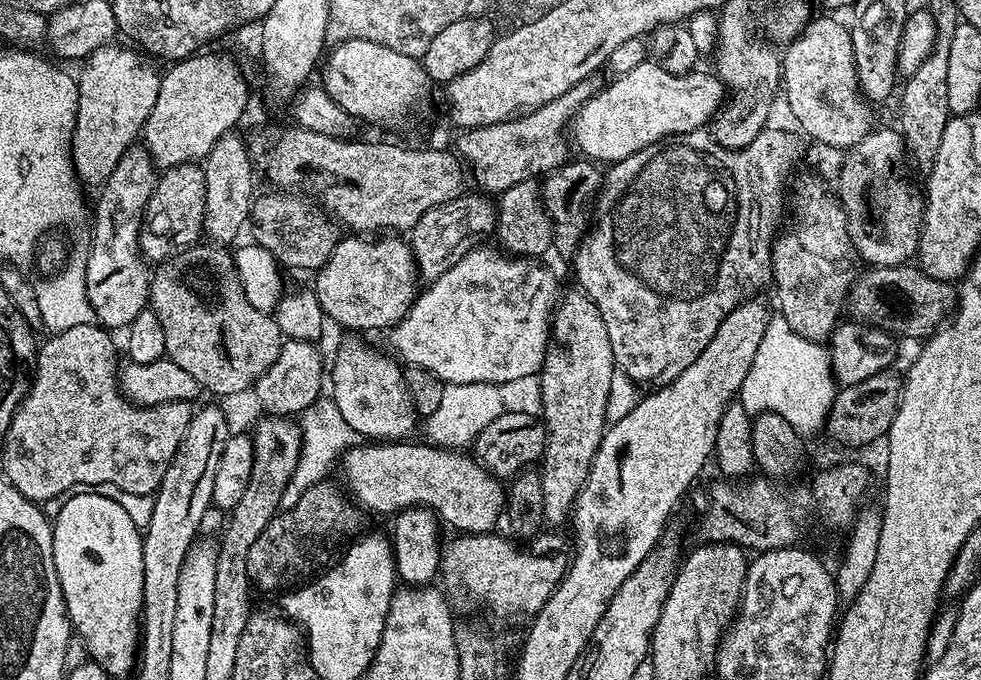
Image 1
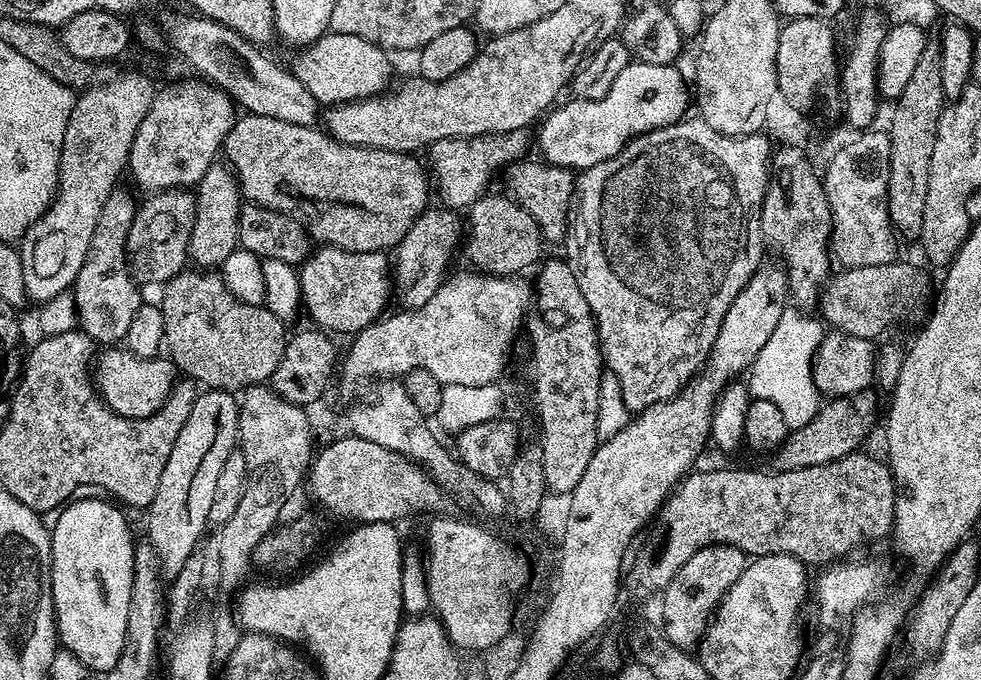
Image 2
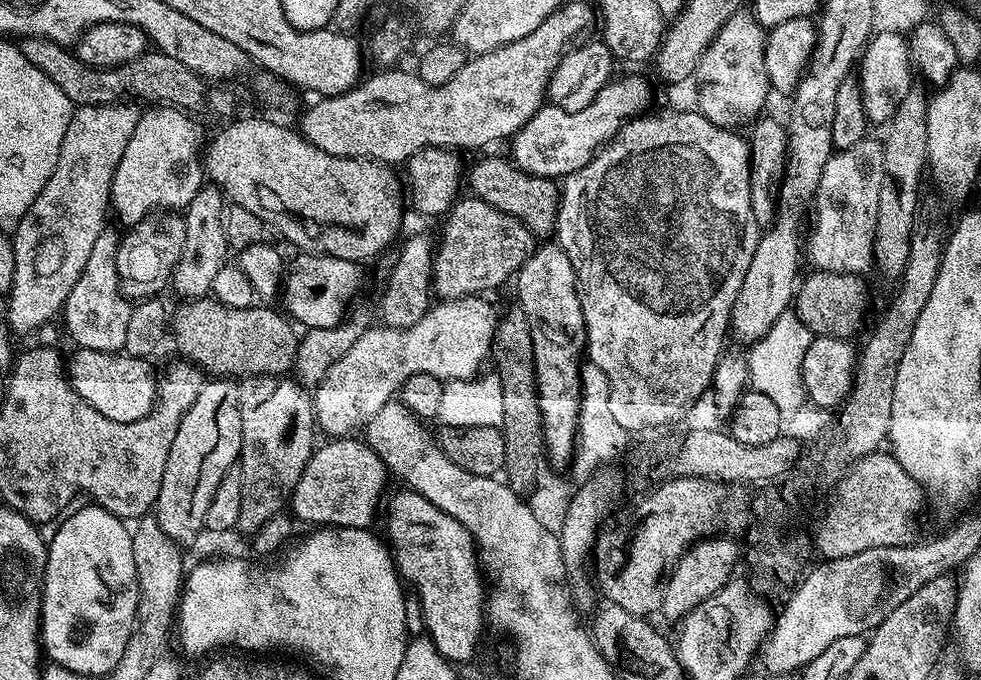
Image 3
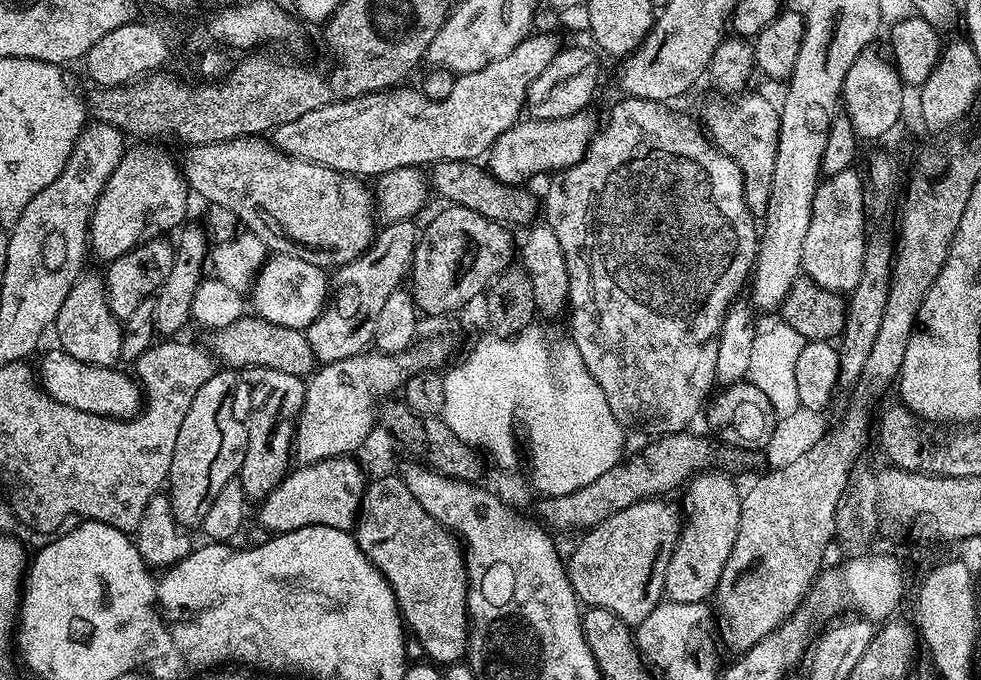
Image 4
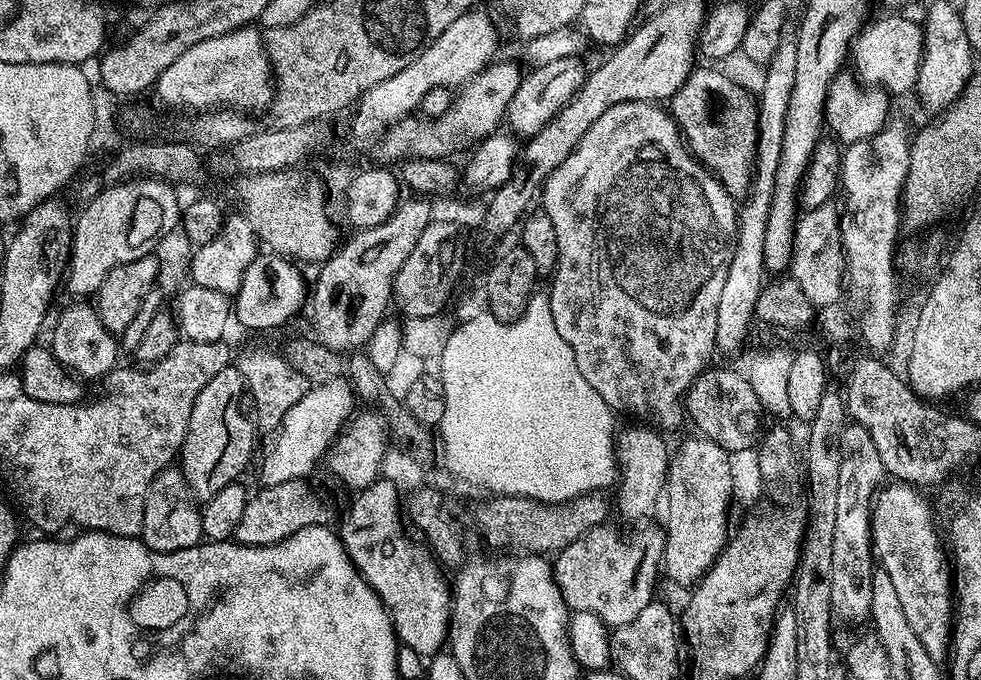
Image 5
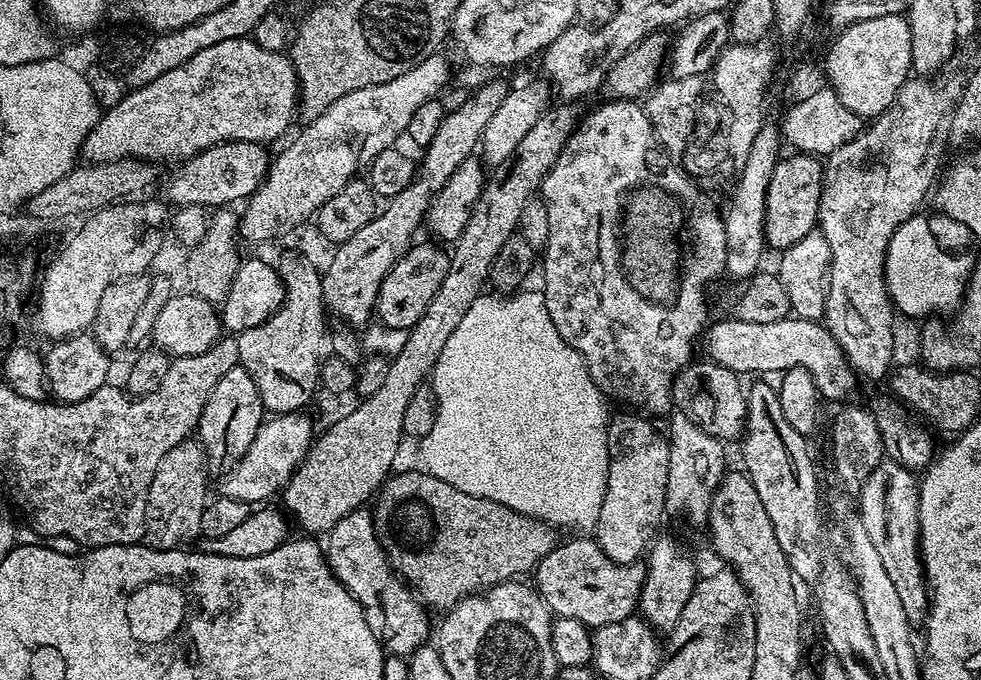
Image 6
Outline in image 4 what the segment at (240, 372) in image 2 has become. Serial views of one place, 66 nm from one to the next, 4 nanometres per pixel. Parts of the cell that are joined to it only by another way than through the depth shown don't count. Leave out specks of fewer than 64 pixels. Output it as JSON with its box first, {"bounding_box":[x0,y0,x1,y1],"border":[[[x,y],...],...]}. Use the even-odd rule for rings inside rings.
{"bounding_box":[206,314,318,378],"border":[[[245,314],[240,319],[230,322],[225,328],[215,329],[209,336],[212,337],[206,344],[213,357],[221,365],[232,370],[273,368],[282,370],[282,374],[308,378],[318,368],[314,350],[310,350],[310,342],[303,331],[275,325],[274,322],[266,321],[257,314]]]}

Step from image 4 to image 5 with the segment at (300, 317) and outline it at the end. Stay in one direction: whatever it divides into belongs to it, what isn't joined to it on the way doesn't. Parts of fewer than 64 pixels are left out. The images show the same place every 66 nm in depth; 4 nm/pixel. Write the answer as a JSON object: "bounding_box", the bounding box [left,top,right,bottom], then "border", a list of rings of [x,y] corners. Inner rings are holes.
{"bounding_box":[233,252,308,330],"border":[[[273,252],[257,253],[253,262],[250,262],[239,283],[239,289],[233,299],[233,317],[236,322],[250,330],[270,330],[278,328],[290,321],[302,308],[308,298],[308,285],[299,268],[291,259]]]}

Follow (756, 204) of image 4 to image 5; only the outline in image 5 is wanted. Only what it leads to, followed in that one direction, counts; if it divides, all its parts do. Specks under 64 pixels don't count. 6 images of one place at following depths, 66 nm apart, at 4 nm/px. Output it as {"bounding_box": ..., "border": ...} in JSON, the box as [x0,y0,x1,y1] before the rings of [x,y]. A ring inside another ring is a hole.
{"bounding_box":[670,67,759,201],"border":[[[693,67],[692,73],[686,78],[686,82],[670,101],[670,115],[680,128],[680,134],[684,137],[691,153],[711,170],[724,185],[724,189],[732,195],[732,199],[743,201],[752,184],[753,161],[756,159],[756,142],[759,138],[759,118],[757,116],[757,101],[742,88],[739,88],[728,76],[715,72],[715,67]]]}

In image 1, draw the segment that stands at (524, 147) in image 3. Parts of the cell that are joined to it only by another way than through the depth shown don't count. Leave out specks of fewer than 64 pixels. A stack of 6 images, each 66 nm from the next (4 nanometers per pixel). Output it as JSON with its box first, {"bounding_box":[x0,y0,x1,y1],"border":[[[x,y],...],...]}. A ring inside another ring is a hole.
{"bounding_box":[570,62,726,162],"border":[[[645,62],[626,73],[617,75],[609,88],[601,87],[596,95],[587,100],[576,113],[571,125],[570,136],[581,148],[583,155],[593,162],[608,160],[615,162],[630,158],[638,150],[667,140],[669,136],[681,136],[687,132],[699,132],[712,120],[726,99],[726,87],[715,74],[693,70],[684,75],[676,75],[664,70],[659,62]]]}

